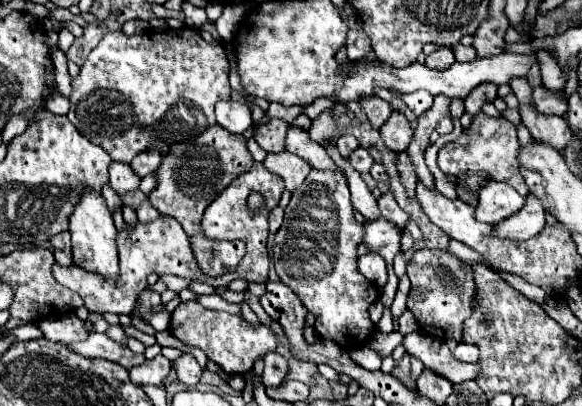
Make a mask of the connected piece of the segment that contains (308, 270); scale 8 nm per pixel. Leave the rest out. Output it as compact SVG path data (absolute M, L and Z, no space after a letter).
M311 171L303 185L293 191L293 197L285 209L285 221L273 243L273 263L281 283L285 283L301 299L307 311L315 315L315 331L319 337L335 341L345 351L361 347L375 331L375 323L369 319L369 305L379 299L379 291L357 269L357 245L361 243L363 225L353 217L345 177L337 171Z

